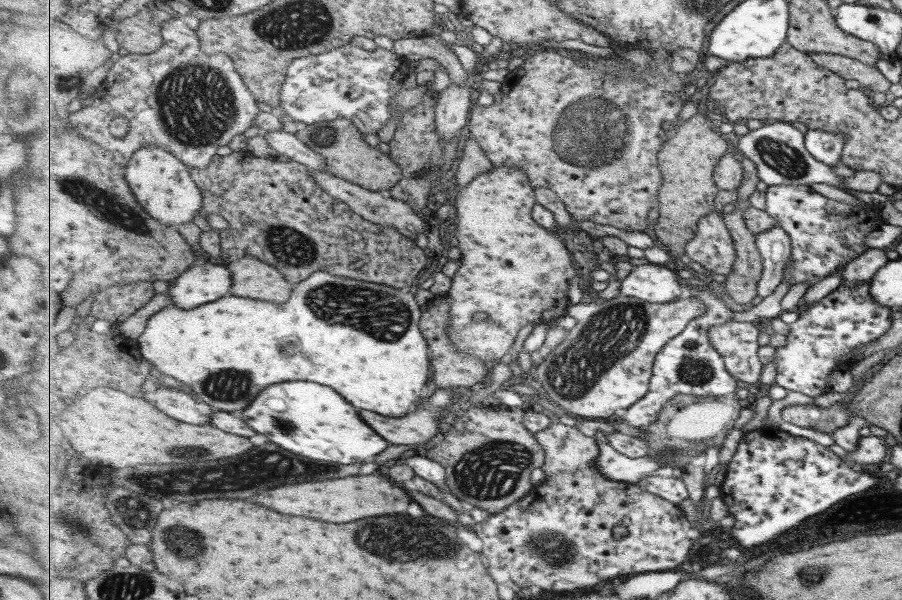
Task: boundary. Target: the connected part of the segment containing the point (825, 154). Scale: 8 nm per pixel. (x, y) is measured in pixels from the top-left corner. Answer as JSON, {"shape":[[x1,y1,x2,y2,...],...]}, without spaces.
{"shape":[[808,130,805,133,805,147,807,153,819,162,823,162,830,167,835,166,840,159,843,148,843,133,833,133,833,131]]}

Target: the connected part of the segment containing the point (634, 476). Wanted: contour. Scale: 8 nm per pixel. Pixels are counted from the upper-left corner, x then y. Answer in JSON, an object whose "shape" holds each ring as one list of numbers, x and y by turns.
{"shape":[[601,440,598,442,601,450,597,461,599,472,613,481,639,484,639,481,651,475,653,470,669,466,666,464,668,457,651,454,642,458,628,458,613,448,611,443,601,442]]}

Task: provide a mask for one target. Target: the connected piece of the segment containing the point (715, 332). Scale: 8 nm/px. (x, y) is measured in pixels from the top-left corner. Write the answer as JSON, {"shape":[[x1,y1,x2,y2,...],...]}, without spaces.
{"shape":[[731,319,711,327,711,342,723,356,727,370,746,383,759,383,763,376,764,365,757,356,761,338,762,333,753,322]]}

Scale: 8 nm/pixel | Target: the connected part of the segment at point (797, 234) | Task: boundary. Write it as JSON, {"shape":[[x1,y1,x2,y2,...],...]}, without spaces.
{"shape":[[768,185,766,189,766,211,792,238,791,260,785,267,784,282,817,285,825,277,831,277,835,270,848,261,865,253,866,235,881,225,879,205,847,205,814,193,805,192,805,187,795,185]]}

